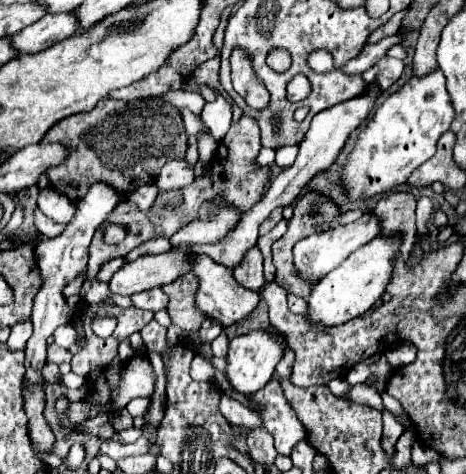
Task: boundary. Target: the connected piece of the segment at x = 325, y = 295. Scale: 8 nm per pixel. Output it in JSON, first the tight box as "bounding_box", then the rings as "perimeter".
{"bounding_box":[306,236,400,326],"perimeter":[[[378,236],[366,246],[362,246],[358,252],[350,254],[342,266],[334,268],[326,278],[322,278],[310,292],[308,298],[308,310],[306,310],[306,320],[312,326],[338,326],[344,324],[352,318],[362,316],[368,312],[374,302],[384,294],[386,284],[390,282],[392,276],[392,264],[398,254],[400,246],[400,236]]]}

